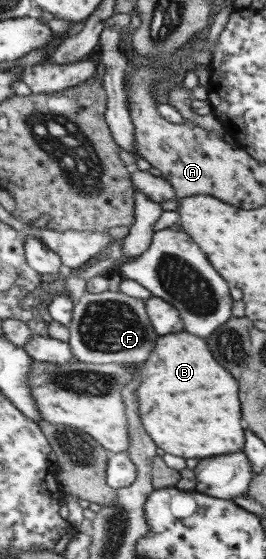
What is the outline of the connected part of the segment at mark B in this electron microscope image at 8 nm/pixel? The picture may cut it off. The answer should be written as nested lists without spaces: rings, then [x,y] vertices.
[[[186,331],[160,336],[152,355],[142,363],[130,364],[135,379],[144,379],[137,395],[139,397],[139,415],[149,435],[156,439],[158,447],[166,449],[172,455],[185,459],[200,460],[214,455],[228,455],[245,450],[247,435],[242,425],[242,409],[238,399],[238,381],[224,369],[212,355],[205,338]]]

